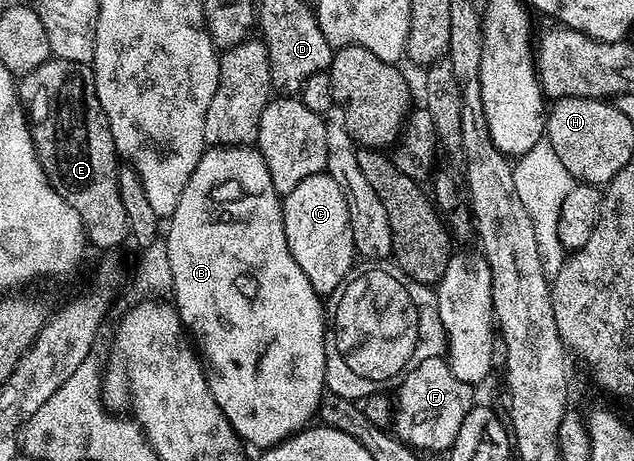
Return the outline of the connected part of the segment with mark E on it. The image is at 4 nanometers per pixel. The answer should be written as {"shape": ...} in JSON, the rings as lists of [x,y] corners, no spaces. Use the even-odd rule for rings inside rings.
{"shape":[[[48,59],[32,73],[22,74],[17,88],[45,175],[81,215],[88,242],[99,251],[116,250],[123,240],[128,240],[131,229],[118,191],[121,158],[115,152],[101,99],[97,99],[94,68]]]}

